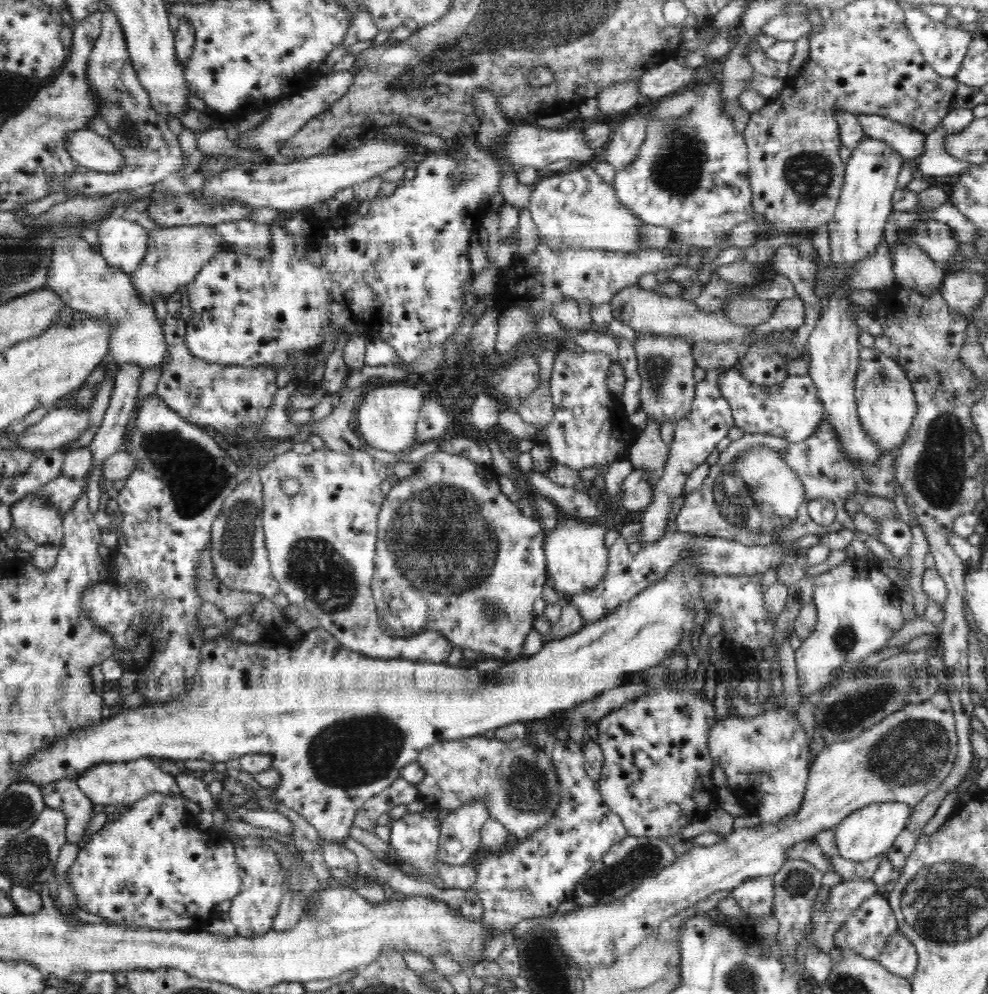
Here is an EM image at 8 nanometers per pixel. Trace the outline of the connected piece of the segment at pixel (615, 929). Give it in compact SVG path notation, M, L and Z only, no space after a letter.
M937 691L928 700L921 703L904 705L900 710L883 718L878 724L863 730L852 740L843 740L825 746L811 764L804 798L794 814L785 816L777 823L761 822L759 826L732 830L717 844L712 846L695 845L678 857L671 865L645 878L628 896L614 900L610 904L582 906L562 914L522 920L514 924L514 941L522 939L536 928L550 931L558 943L560 954L567 958L568 964L576 964L580 978L586 972L592 972L600 964L614 964L619 957L632 951L641 941L651 936L661 923L682 910L693 908L700 900L705 900L714 892L732 891L747 879L760 876L776 875L788 860L786 852L803 840L813 838L824 829L832 829L849 814L864 808L868 804L903 802L914 808L929 792L940 788L940 784L950 774L958 752L958 735L954 711L945 691Z

